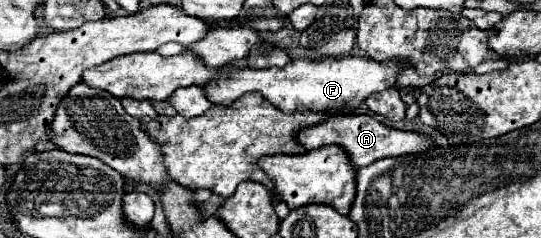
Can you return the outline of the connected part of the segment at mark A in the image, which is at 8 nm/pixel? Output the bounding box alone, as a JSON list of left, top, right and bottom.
[297,114,435,168]

